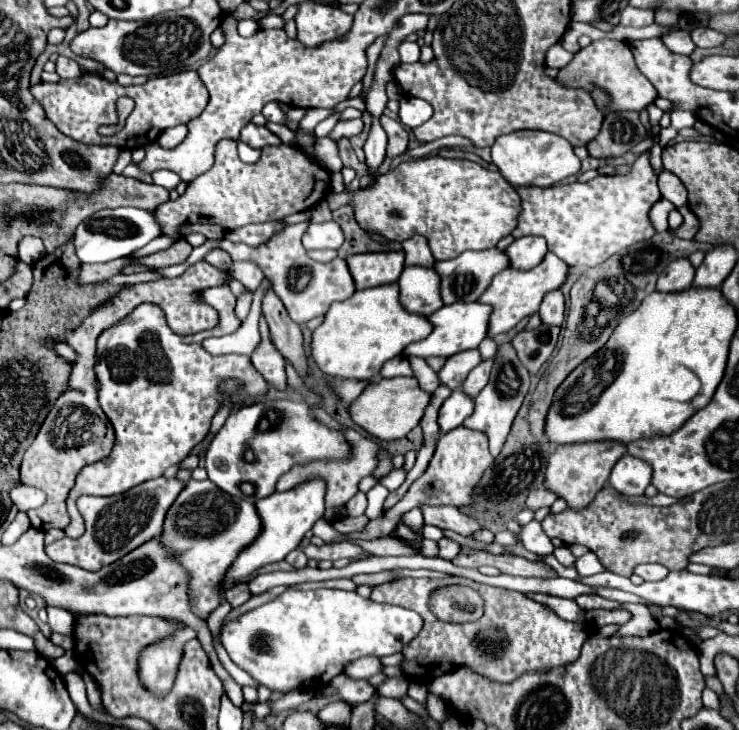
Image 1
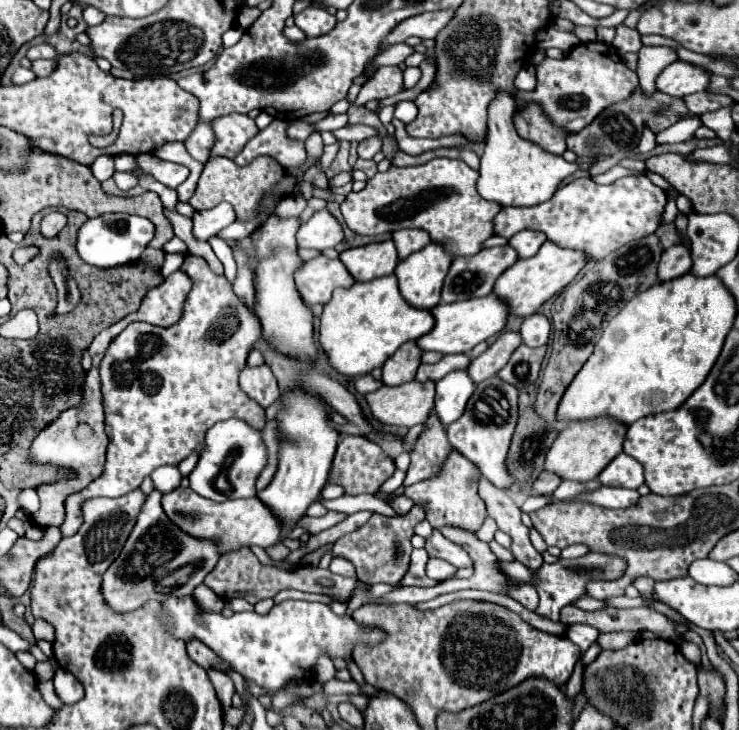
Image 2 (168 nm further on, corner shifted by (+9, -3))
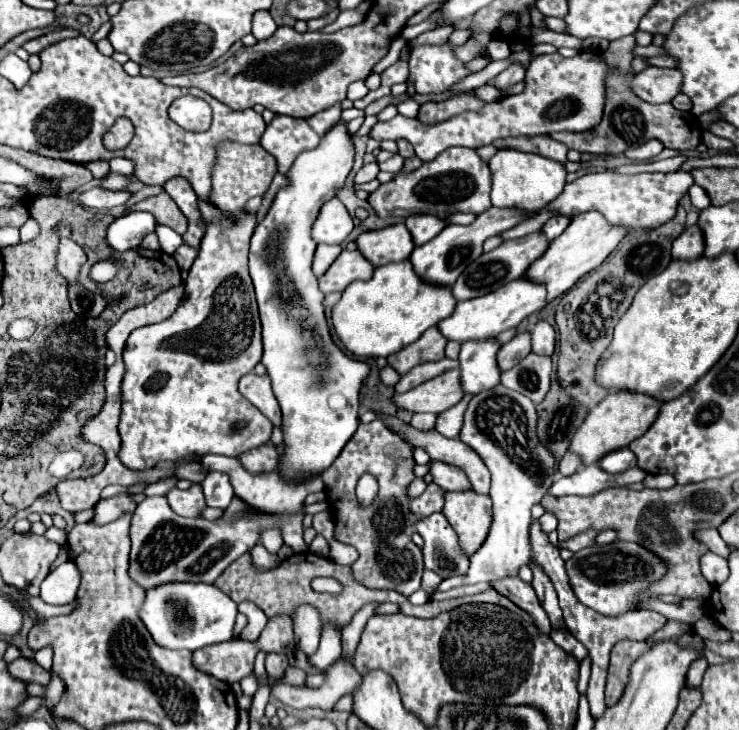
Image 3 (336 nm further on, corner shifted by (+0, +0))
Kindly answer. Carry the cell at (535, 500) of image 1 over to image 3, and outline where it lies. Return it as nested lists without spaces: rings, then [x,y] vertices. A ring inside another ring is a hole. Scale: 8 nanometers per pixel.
[[[566,452],[566,454],[564,454],[564,458],[562,458],[562,460],[560,460],[560,464],[558,464],[558,470],[560,470],[564,476],[568,476],[568,474],[576,472],[580,466],[582,466],[580,456],[578,456],[578,454],[574,454],[574,452]]]

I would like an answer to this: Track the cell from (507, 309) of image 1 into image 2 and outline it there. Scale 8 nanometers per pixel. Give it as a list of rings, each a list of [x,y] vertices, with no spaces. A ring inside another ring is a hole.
[[[545,241],[535,257],[529,259],[519,259],[513,267],[509,267],[493,287],[493,293],[505,301],[509,315],[519,315],[519,317],[529,317],[533,315],[547,299],[551,299],[555,293],[559,293],[565,285],[569,285],[575,275],[583,269],[587,263],[585,255],[579,251],[555,247],[555,243]]]

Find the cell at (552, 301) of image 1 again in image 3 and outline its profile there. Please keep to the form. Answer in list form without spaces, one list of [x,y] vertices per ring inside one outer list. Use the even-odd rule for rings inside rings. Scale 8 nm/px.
[[[540,320],[532,330],[532,352],[540,356],[552,356],[554,346],[556,346],[554,328],[548,322]]]

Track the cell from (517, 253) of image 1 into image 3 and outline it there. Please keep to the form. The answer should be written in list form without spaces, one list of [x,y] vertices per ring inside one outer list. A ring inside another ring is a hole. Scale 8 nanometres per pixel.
[[[554,216],[554,218],[550,218],[546,224],[544,224],[544,234],[548,236],[548,240],[554,240],[556,236],[560,236],[566,228],[568,228],[568,224],[570,224],[570,216]]]

